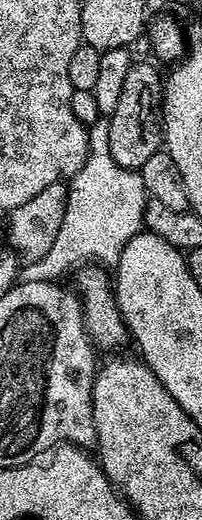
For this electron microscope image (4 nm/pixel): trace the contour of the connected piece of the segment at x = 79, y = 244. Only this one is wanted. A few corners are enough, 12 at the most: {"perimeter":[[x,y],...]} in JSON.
{"perimeter":[[90,124],[87,159],[67,183],[49,251],[17,283],[69,267],[115,265],[142,232],[148,193]]}

